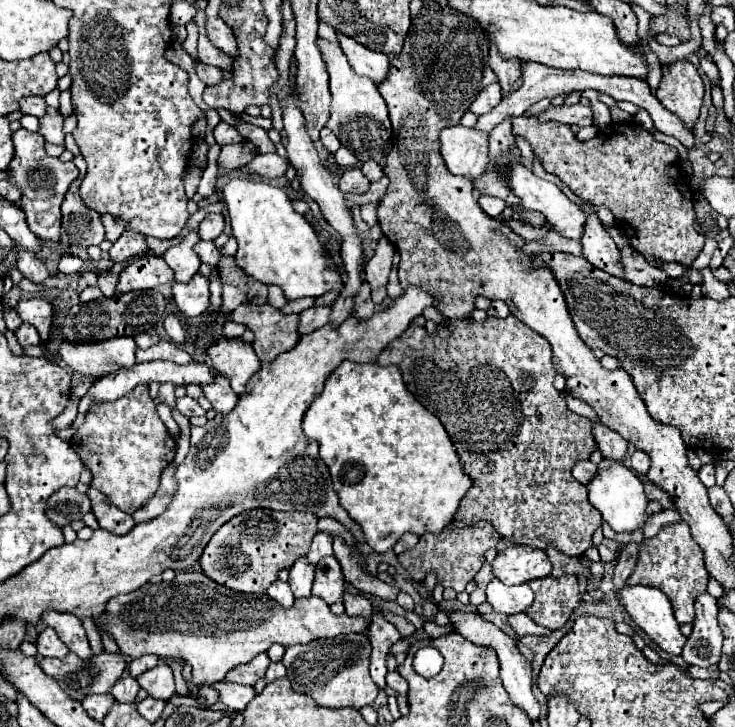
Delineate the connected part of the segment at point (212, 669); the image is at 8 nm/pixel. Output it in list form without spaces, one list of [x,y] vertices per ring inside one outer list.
[[[178,571],[176,577],[166,583],[146,583],[140,589],[112,597],[112,601],[106,603],[106,611],[96,623],[98,631],[106,631],[120,647],[120,653],[136,659],[145,654],[154,654],[159,658],[180,658],[188,665],[192,665],[192,683],[204,685],[204,683],[216,683],[226,677],[228,671],[232,671],[238,665],[248,663],[258,653],[266,653],[270,645],[280,643],[284,647],[298,645],[298,643],[310,643],[320,637],[336,637],[346,633],[364,633],[368,631],[368,621],[364,617],[348,617],[346,613],[334,615],[328,607],[328,603],[320,601],[320,597],[302,597],[296,599],[290,609],[284,609],[280,603],[272,601],[266,593],[236,593],[224,585],[218,585],[204,573],[196,571]]]

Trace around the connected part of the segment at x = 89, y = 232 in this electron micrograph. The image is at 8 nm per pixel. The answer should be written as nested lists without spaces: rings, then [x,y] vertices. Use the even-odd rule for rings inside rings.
[[[78,177],[72,181],[72,185],[66,191],[64,203],[62,203],[62,243],[68,245],[100,245],[104,241],[104,225],[92,209],[88,209],[82,203],[82,197],[78,193],[80,183],[84,177]]]

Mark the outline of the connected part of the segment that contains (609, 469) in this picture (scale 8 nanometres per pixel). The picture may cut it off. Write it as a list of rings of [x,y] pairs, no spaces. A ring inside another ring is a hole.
[[[602,459],[598,463],[598,471],[592,477],[592,481],[588,483],[588,501],[600,511],[600,515],[604,517],[606,523],[610,523],[610,527],[616,533],[622,531],[636,531],[638,527],[644,527],[646,523],[646,495],[644,495],[644,487],[640,483],[640,479],[636,477],[634,471],[630,471],[622,461],[614,461],[614,459]]]

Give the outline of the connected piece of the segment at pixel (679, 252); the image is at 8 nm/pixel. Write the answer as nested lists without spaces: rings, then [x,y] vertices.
[[[530,117],[512,119],[512,135],[524,137],[534,155],[540,159],[546,173],[560,177],[574,195],[592,205],[604,205],[612,211],[618,225],[624,225],[628,231],[631,246],[642,255],[654,255],[662,261],[676,261],[682,265],[690,265],[698,253],[702,251],[704,237],[694,231],[694,197],[688,187],[688,177],[678,171],[678,151],[670,145],[658,143],[652,135],[642,129],[638,123],[610,123],[600,129],[594,139],[578,141],[568,125],[560,123],[540,123]]]

